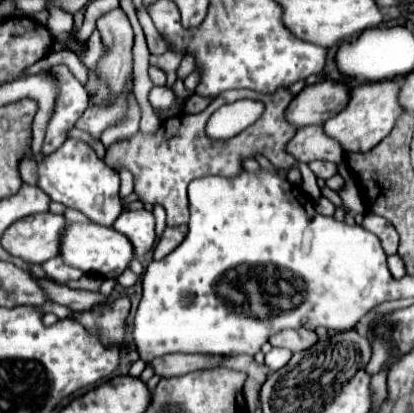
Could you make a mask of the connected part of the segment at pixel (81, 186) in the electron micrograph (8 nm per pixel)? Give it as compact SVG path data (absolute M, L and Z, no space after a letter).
M66 140L56 152L44 156L38 162L38 188L44 190L54 202L78 208L92 222L102 226L112 226L122 212L118 186L118 172L102 160L98 160L92 146L82 140Z

